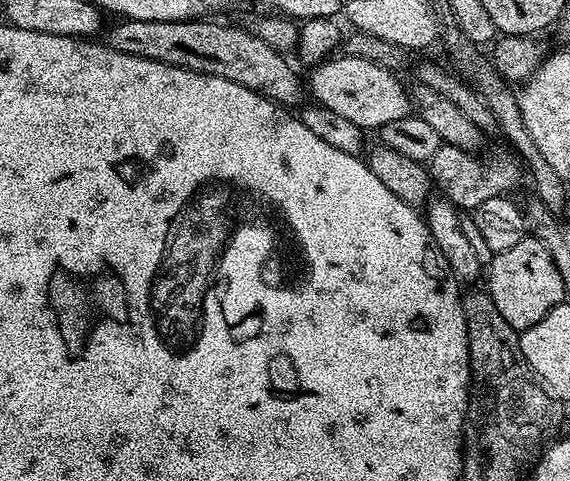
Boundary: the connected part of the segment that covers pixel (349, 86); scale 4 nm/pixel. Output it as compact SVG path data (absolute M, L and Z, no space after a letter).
M340 53L315 64L311 71L312 76L306 79L307 90L308 87L312 90L311 98L359 127L379 129L390 121L409 118L413 110L409 88L400 84L401 76L382 65L374 65L374 61L362 61L362 57Z

